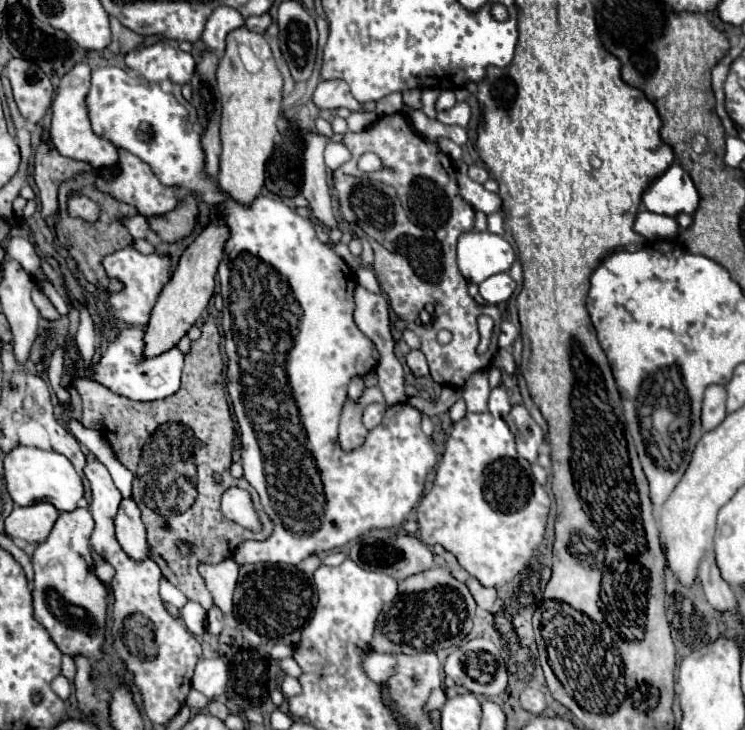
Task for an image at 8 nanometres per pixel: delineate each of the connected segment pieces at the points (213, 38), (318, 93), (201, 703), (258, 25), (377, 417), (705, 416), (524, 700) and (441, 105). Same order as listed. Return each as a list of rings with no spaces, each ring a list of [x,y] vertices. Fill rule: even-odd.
[[[228,7],[214,9],[214,13],[210,15],[210,19],[206,23],[206,29],[202,33],[202,41],[218,57],[222,57],[224,47],[226,47],[226,35],[230,31],[242,27],[242,25],[244,25],[244,19],[240,17],[240,13],[236,13],[236,9],[228,9]]]
[[[320,81],[312,95],[312,101],[320,109],[338,109],[338,107],[346,107],[350,111],[362,109],[362,105],[352,97],[346,81]]]
[[[192,689],[192,691],[190,691],[190,695],[188,695],[188,699],[186,699],[186,705],[188,705],[190,709],[202,711],[202,709],[208,705],[208,697],[206,697],[206,695],[202,695],[200,691]]]
[[[264,13],[264,15],[258,15],[258,17],[248,17],[246,19],[246,27],[252,29],[252,31],[256,31],[256,33],[264,33],[270,23],[272,23],[272,15],[270,13]]]
[[[370,403],[366,409],[364,409],[364,415],[362,415],[362,423],[366,429],[374,429],[380,421],[382,421],[382,415],[384,415],[386,407],[380,405],[380,403]]]
[[[710,385],[702,403],[702,429],[712,431],[726,417],[726,389],[722,385]]]
[[[526,687],[522,693],[520,693],[520,703],[526,711],[530,713],[542,713],[546,709],[546,699],[544,699],[544,693],[540,689],[532,689],[532,687]]]
[[[442,89],[440,91],[440,97],[436,101],[436,109],[442,111],[442,109],[450,109],[452,105],[456,105],[456,95],[452,89]]]

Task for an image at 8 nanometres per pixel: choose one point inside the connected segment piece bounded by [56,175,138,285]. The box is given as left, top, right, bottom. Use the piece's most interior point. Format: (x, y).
(87, 242)

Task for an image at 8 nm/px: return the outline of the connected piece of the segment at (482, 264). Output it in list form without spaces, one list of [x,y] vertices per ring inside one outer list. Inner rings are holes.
[[[464,233],[458,241],[458,269],[468,283],[482,283],[490,275],[504,273],[514,261],[510,243],[494,233]]]

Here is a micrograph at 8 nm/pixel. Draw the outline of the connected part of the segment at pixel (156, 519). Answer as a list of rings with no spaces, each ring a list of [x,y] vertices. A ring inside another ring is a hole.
[[[208,315],[206,323],[202,325],[202,337],[192,343],[192,349],[186,355],[182,387],[172,397],[140,403],[120,397],[106,387],[100,389],[100,393],[92,393],[92,405],[96,405],[96,409],[104,409],[104,413],[112,413],[112,429],[108,429],[106,437],[108,445],[112,447],[116,459],[134,475],[132,497],[142,511],[142,521],[148,533],[150,557],[160,565],[164,577],[174,587],[178,587],[190,601],[200,603],[206,611],[212,607],[212,597],[204,585],[204,579],[198,573],[198,565],[218,565],[224,559],[232,557],[240,541],[266,539],[272,531],[272,523],[268,521],[268,517],[262,531],[256,533],[244,529],[234,521],[228,521],[220,511],[220,499],[226,489],[242,487],[250,493],[254,489],[244,479],[234,479],[230,475],[234,425],[230,419],[230,409],[222,385],[224,363],[218,349],[218,341],[218,327]],[[166,423],[170,423],[172,427],[166,429]],[[180,425],[192,429],[194,437],[200,441],[198,447],[180,445]],[[214,471],[222,475],[222,485],[214,483]],[[178,541],[192,541],[196,545],[192,557],[182,559],[176,553]]]

